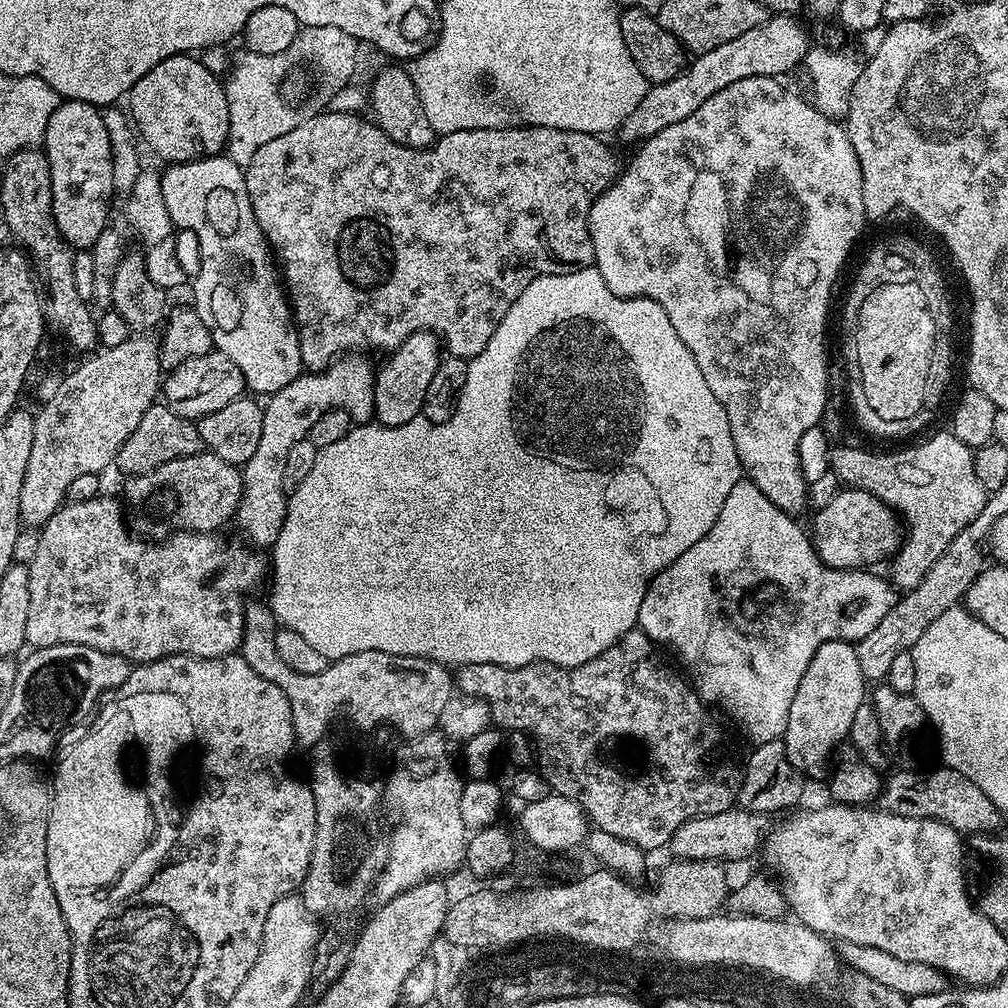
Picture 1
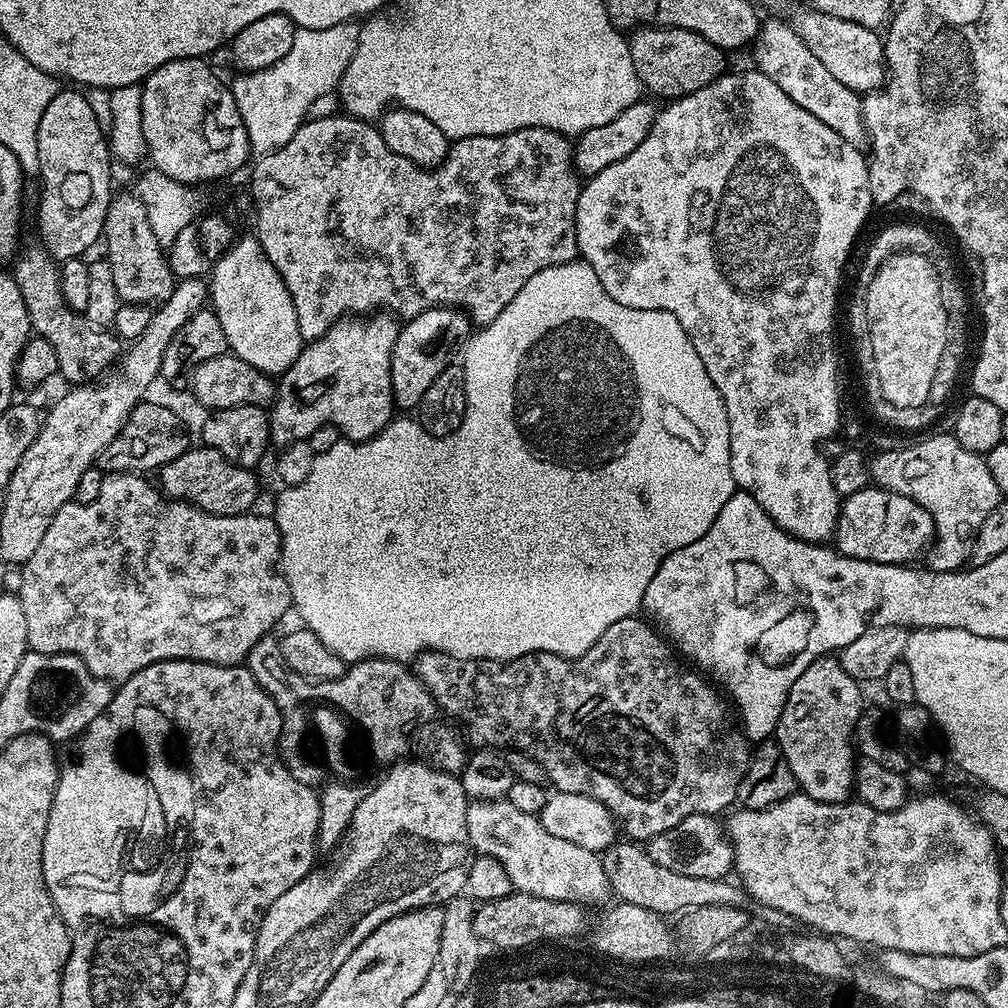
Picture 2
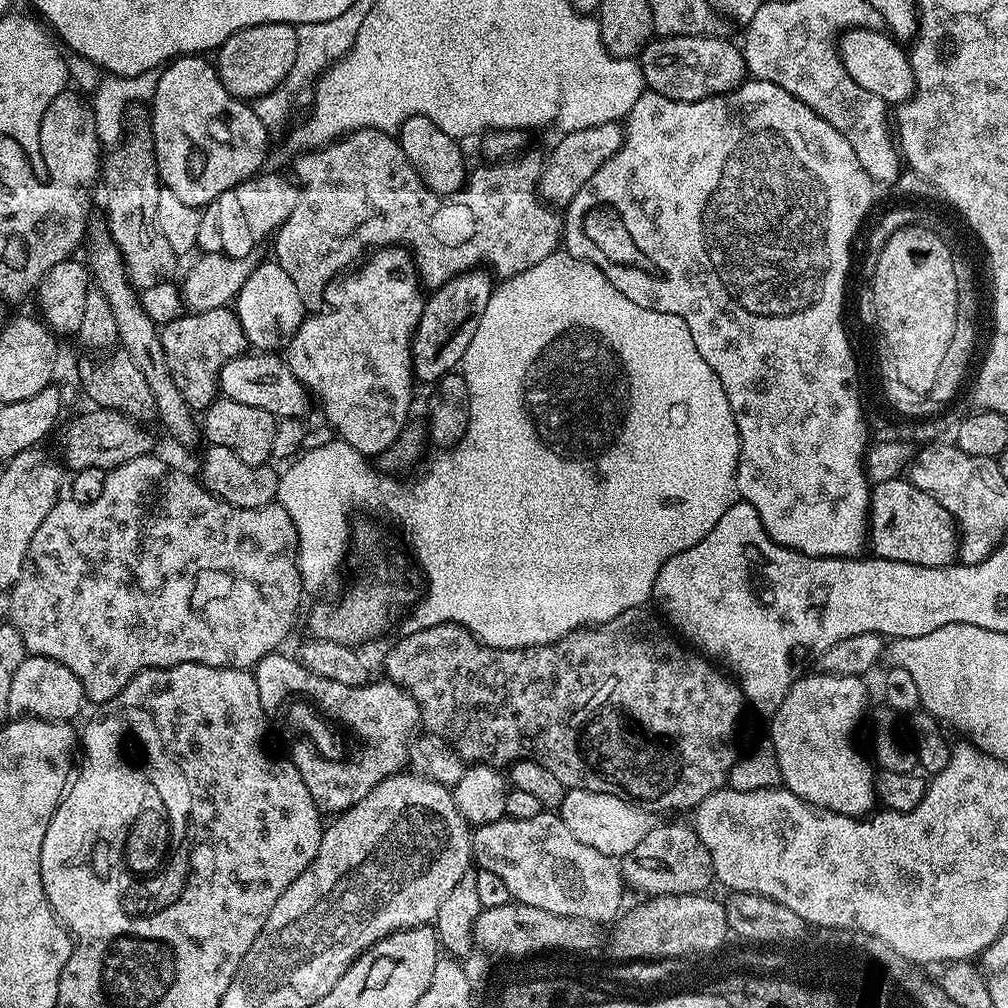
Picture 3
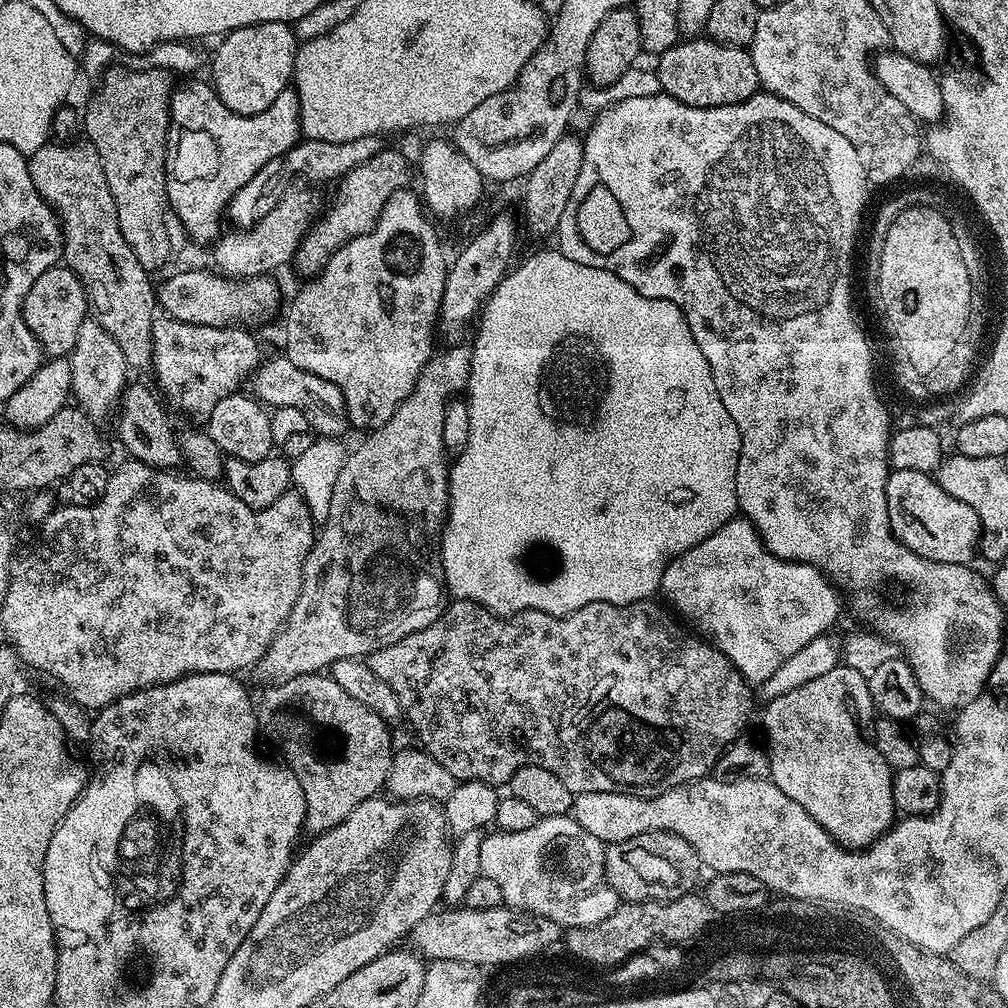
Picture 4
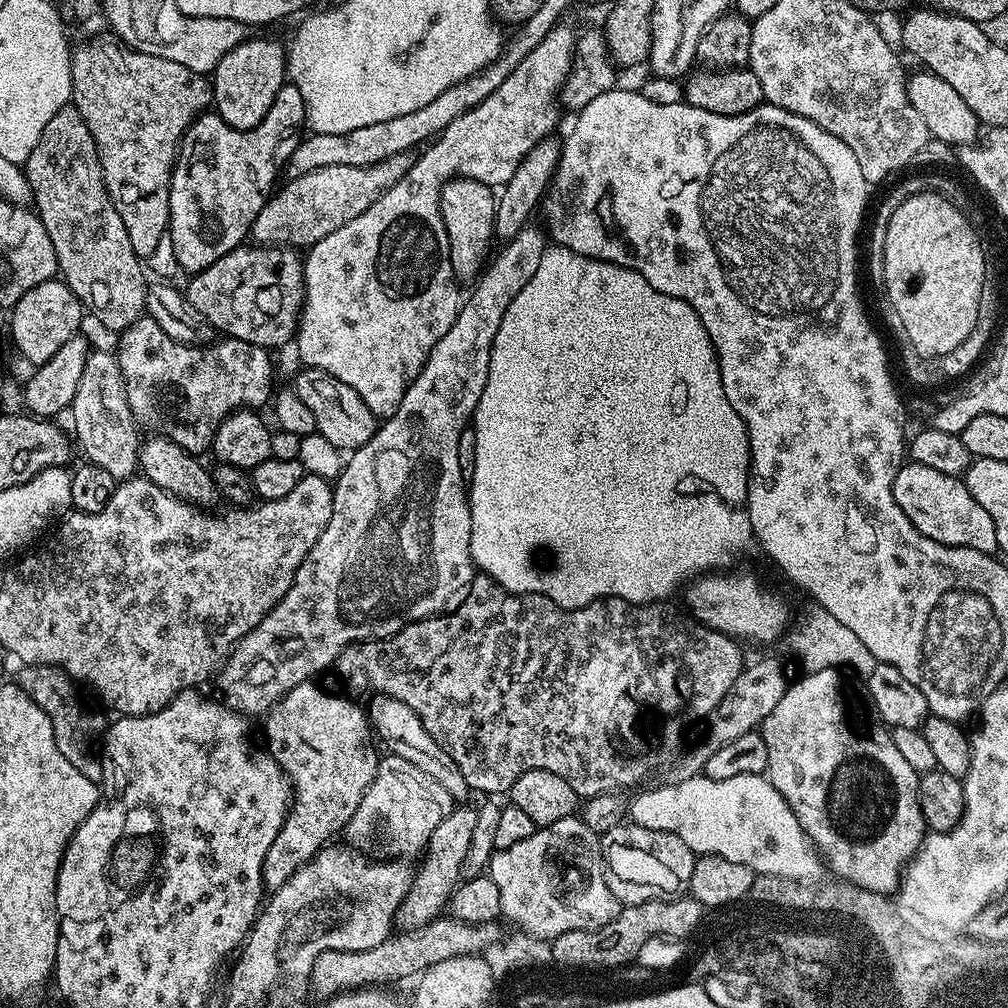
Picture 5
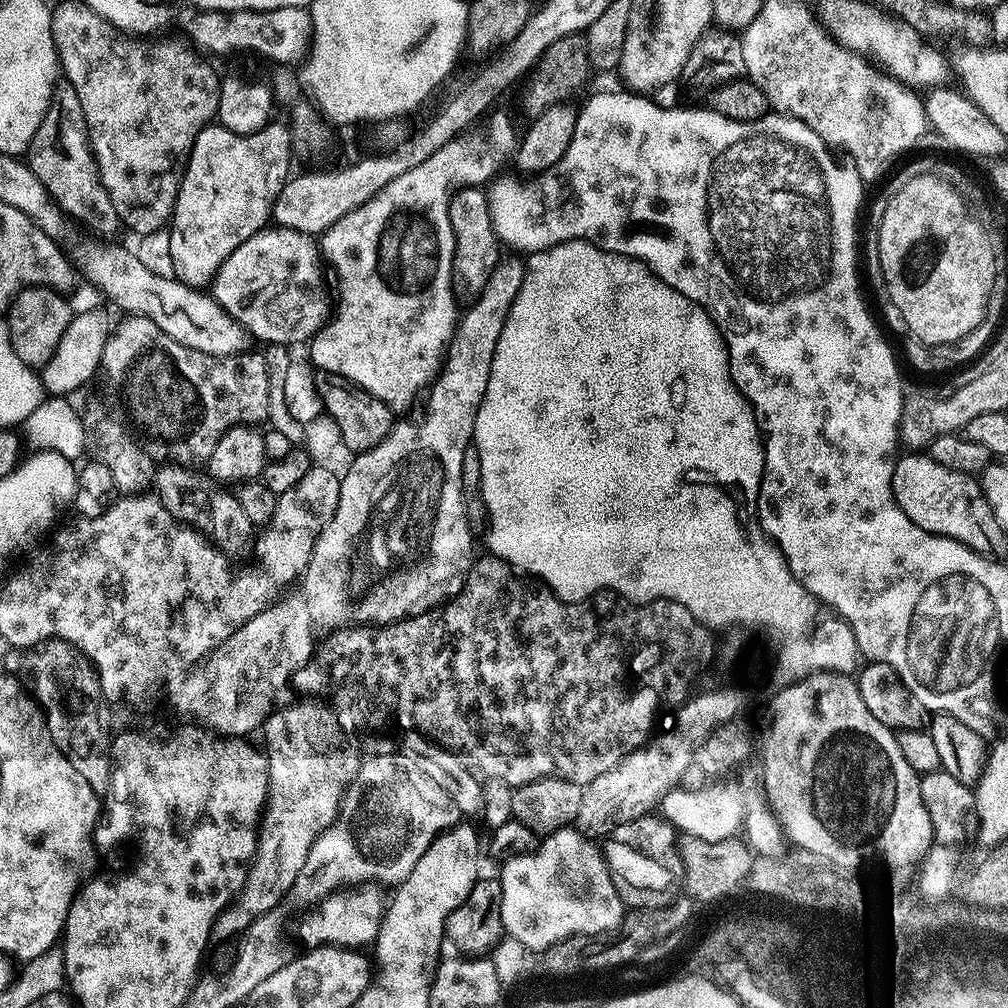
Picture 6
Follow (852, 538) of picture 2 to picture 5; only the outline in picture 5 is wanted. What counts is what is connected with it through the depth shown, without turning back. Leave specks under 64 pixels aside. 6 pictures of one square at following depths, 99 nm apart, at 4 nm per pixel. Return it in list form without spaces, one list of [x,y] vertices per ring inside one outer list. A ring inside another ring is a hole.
[[[906,462],[894,478],[892,493],[894,502],[902,506],[902,514],[906,514],[926,538],[955,548],[973,548],[989,554],[997,551],[998,534],[994,534],[994,521],[978,502],[974,502],[974,494],[970,494],[961,477],[942,474],[931,466]]]

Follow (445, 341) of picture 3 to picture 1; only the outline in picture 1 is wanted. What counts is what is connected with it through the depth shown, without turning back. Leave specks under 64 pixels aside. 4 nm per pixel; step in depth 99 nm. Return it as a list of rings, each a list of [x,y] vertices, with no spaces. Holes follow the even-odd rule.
[[[415,332],[406,338],[406,342],[393,348],[384,365],[379,365],[376,372],[374,386],[374,420],[390,426],[406,426],[415,416],[421,415],[424,410],[426,389],[434,378],[434,370],[438,370],[442,359],[442,340],[434,332]],[[441,352],[441,353],[440,353]],[[389,359],[389,360],[388,360]]]

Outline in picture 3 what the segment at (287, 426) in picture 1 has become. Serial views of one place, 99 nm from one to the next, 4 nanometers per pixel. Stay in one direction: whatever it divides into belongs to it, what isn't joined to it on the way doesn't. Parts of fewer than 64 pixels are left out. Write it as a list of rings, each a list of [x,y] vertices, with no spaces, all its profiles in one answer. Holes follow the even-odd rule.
[[[403,246],[378,248],[359,266],[353,267],[347,274],[341,275],[329,284],[326,293],[328,309],[325,312],[316,312],[313,316],[312,313],[305,315],[303,322],[300,323],[298,330],[294,334],[294,338],[288,343],[286,349],[288,369],[295,374],[298,382],[302,382],[315,399],[316,396],[320,399],[320,408],[324,411],[325,416],[323,416],[323,419],[331,425],[335,435],[339,439],[345,440],[350,446],[354,446],[354,450],[362,453],[363,456],[375,458],[379,452],[387,453],[409,423],[408,411],[412,408],[412,384],[414,385],[414,377],[412,375],[412,335],[415,334],[418,322],[422,318],[425,299],[426,296],[422,291],[422,285],[418,279],[418,273],[411,252]]]

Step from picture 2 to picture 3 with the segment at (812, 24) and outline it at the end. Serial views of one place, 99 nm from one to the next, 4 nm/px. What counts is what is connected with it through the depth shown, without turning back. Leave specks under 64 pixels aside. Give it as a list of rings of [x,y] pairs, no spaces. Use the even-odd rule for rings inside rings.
[[[850,28],[840,33],[838,47],[840,60],[846,66],[846,74],[850,74],[850,78],[854,78],[862,90],[878,94],[878,98],[882,98],[885,104],[899,106],[916,91],[909,53],[905,49],[903,52],[900,49],[903,47],[887,31],[879,28]]]

